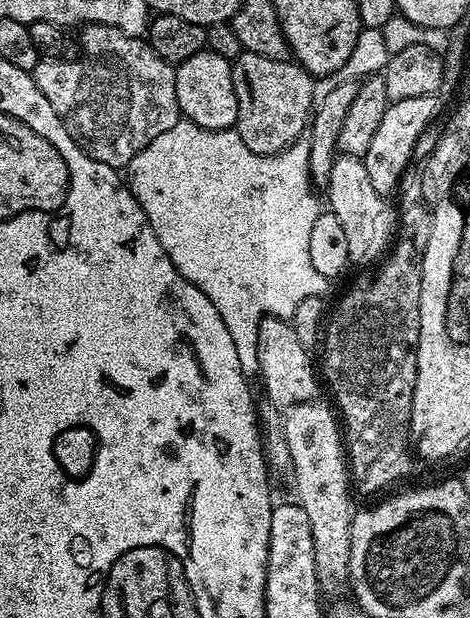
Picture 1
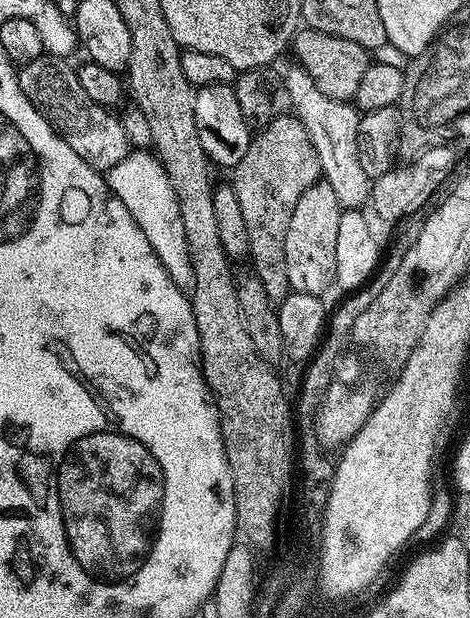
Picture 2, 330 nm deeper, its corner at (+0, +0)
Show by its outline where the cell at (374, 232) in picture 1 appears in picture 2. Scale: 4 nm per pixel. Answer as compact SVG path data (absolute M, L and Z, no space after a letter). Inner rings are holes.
M287 55L279 56L277 60L273 60L270 67L278 74L278 78L282 78L282 82L286 86L286 94L290 94L291 111L300 119L302 126L306 126L306 134L310 134L310 142L318 154L323 183L334 189L334 195L338 197L341 209L363 209L370 200L370 181L366 170L362 170L362 165L358 162L358 122L361 113L355 103L347 100L335 100L322 94L322 90L318 90L318 86L314 86L314 78L310 78L310 74L303 65Z

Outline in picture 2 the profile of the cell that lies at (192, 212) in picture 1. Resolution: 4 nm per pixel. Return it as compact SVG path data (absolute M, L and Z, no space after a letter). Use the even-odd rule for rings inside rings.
M129 151L113 168L107 169L108 189L114 193L130 210L130 218L138 222L138 230L146 234L154 254L166 266L166 274L180 288L191 290L194 286L194 270L190 266L190 254L184 241L182 214L178 214L178 202L174 198L174 186L166 178L166 170L151 153L147 151Z

